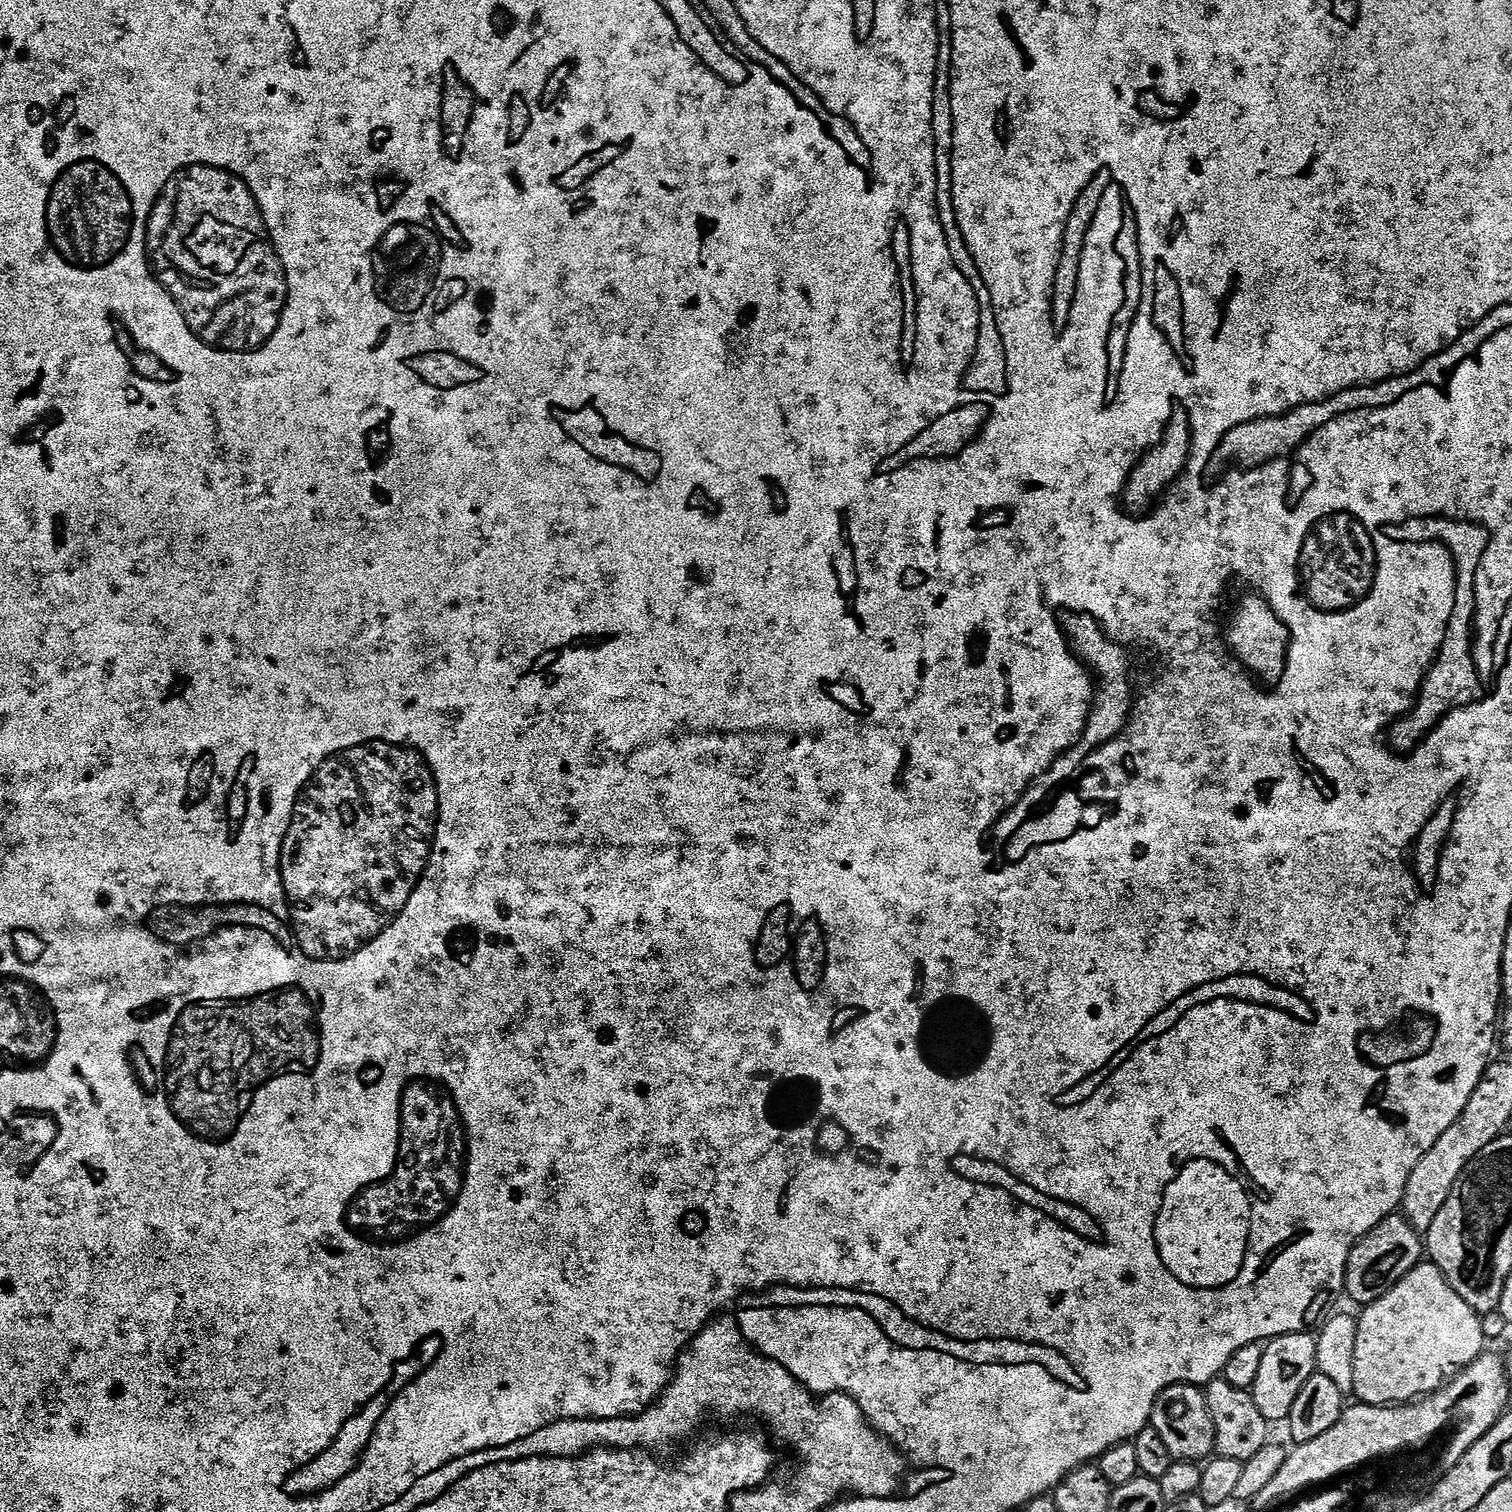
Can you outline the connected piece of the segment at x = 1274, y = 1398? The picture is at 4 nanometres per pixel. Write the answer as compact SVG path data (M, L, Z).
M1311 1331L1276 1336L1264 1344L1262 1363L1258 1365L1258 1379L1254 1381L1254 1386L1250 1390L1262 1418L1270 1422L1287 1421L1302 1386L1306 1386L1306 1382L1310 1382L1312 1375L1318 1371L1317 1358L1318 1346Z

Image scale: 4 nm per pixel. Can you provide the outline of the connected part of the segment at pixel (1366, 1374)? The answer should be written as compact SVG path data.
M1421 1262L1382 1298L1359 1313L1358 1342L1354 1346L1354 1382L1352 1392L1362 1404L1407 1404L1430 1392L1437 1392L1453 1376L1470 1366L1485 1351L1480 1316L1458 1298L1448 1280L1431 1262Z

